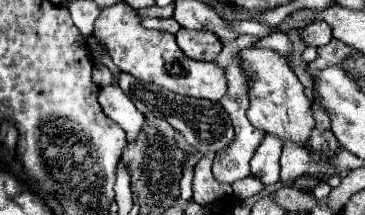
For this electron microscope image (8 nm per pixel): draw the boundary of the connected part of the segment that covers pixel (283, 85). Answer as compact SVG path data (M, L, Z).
M244 48L240 52L240 60L248 74L250 84L248 88L250 122L268 134L274 134L282 140L294 140L296 144L302 146L310 136L314 118L310 112L310 100L304 96L304 86L292 72L288 60L270 48Z

